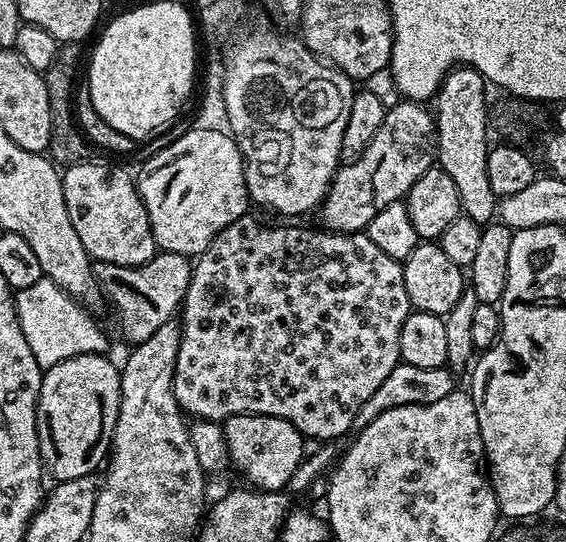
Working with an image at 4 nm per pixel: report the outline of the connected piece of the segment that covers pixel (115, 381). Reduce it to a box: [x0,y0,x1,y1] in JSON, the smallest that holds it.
[36,354,121,480]

